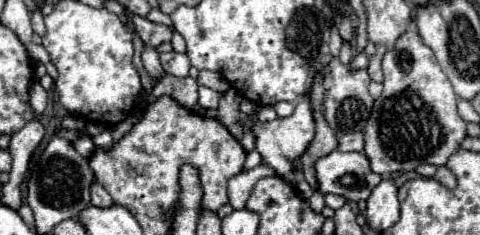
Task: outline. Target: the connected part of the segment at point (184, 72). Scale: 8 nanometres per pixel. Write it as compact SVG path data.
M172 52L172 60L160 60L162 68L166 74L172 74L172 76L188 76L188 70L190 70L190 60L186 54L178 54L178 52Z

